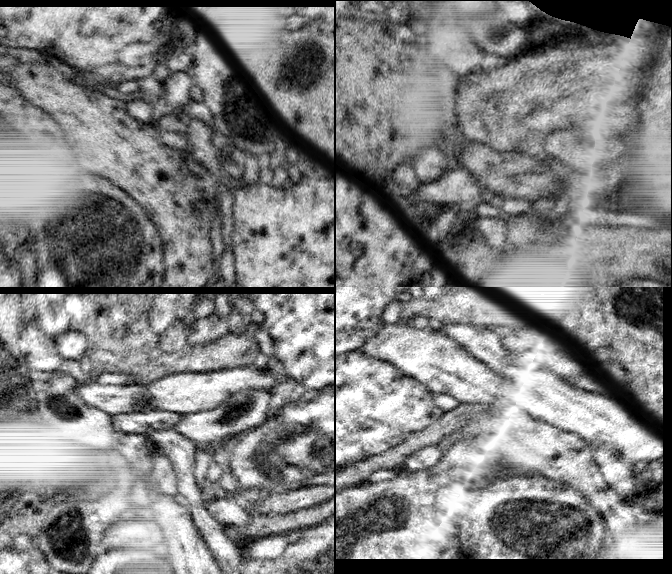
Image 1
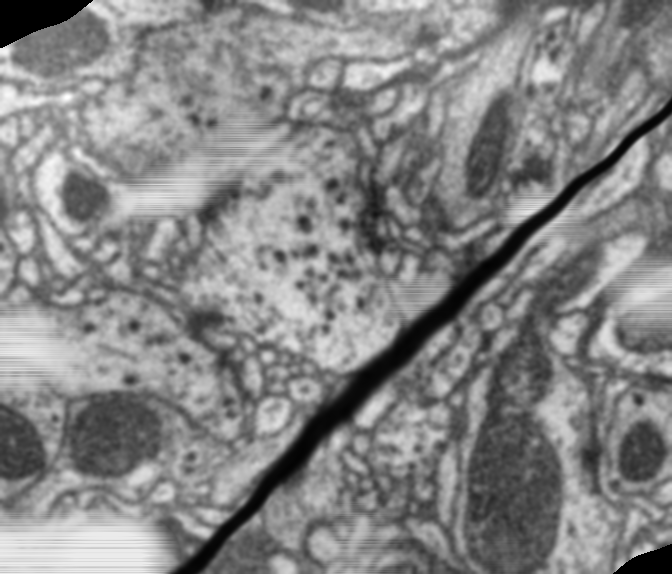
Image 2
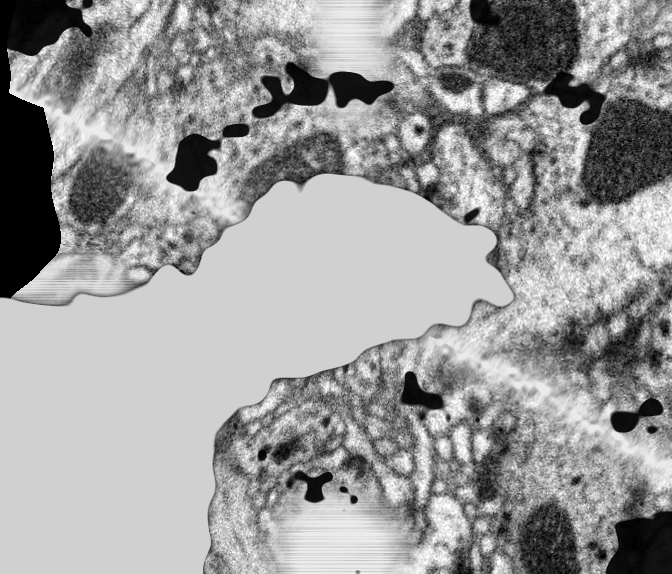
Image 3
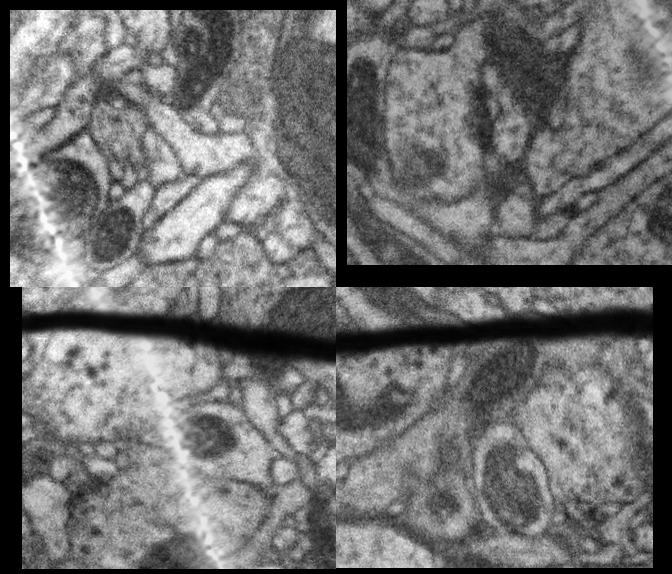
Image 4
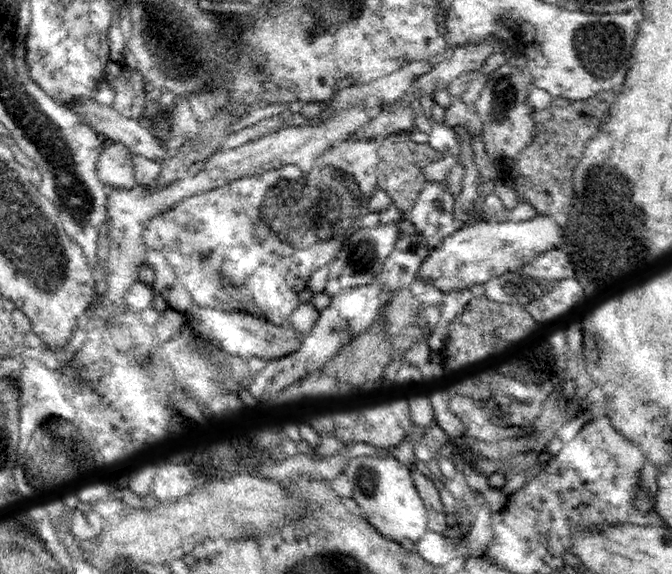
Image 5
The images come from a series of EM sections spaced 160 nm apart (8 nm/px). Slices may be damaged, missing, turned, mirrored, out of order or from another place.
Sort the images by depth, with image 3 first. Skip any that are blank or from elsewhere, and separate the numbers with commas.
3, 5, 4, 1, 2

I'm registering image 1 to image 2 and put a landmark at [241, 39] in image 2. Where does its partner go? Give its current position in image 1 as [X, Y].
[406, 84]

